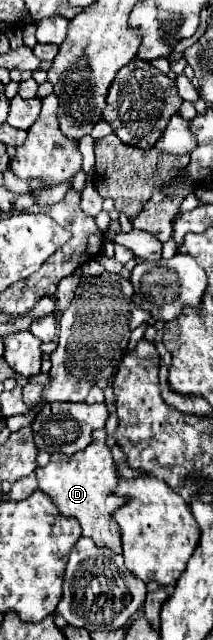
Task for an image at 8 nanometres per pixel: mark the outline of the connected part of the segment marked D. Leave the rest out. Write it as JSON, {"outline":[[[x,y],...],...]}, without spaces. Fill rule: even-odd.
{"outline":[[[92,442],[88,448],[78,452],[76,456],[64,456],[60,452],[52,454],[50,462],[44,468],[36,470],[38,486],[44,494],[50,496],[54,506],[62,516],[72,516],[82,526],[82,536],[88,536],[96,542],[96,546],[108,546],[116,554],[122,552],[120,542],[120,526],[112,520],[112,512],[116,506],[116,496],[112,488],[118,484],[118,472],[114,468],[114,460],[110,448],[106,444]]]}

